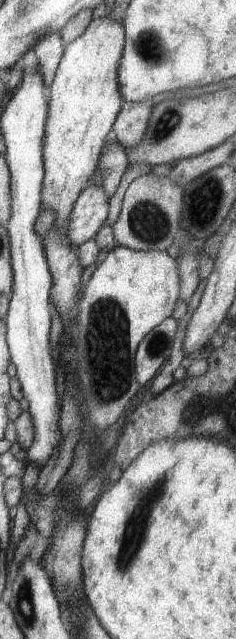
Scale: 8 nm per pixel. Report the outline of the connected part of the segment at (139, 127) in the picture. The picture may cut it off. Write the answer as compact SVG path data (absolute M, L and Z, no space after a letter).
M146 99L141 103L123 101L114 121L111 137L126 149L133 149L135 145L139 145L145 135L153 106L152 99Z

